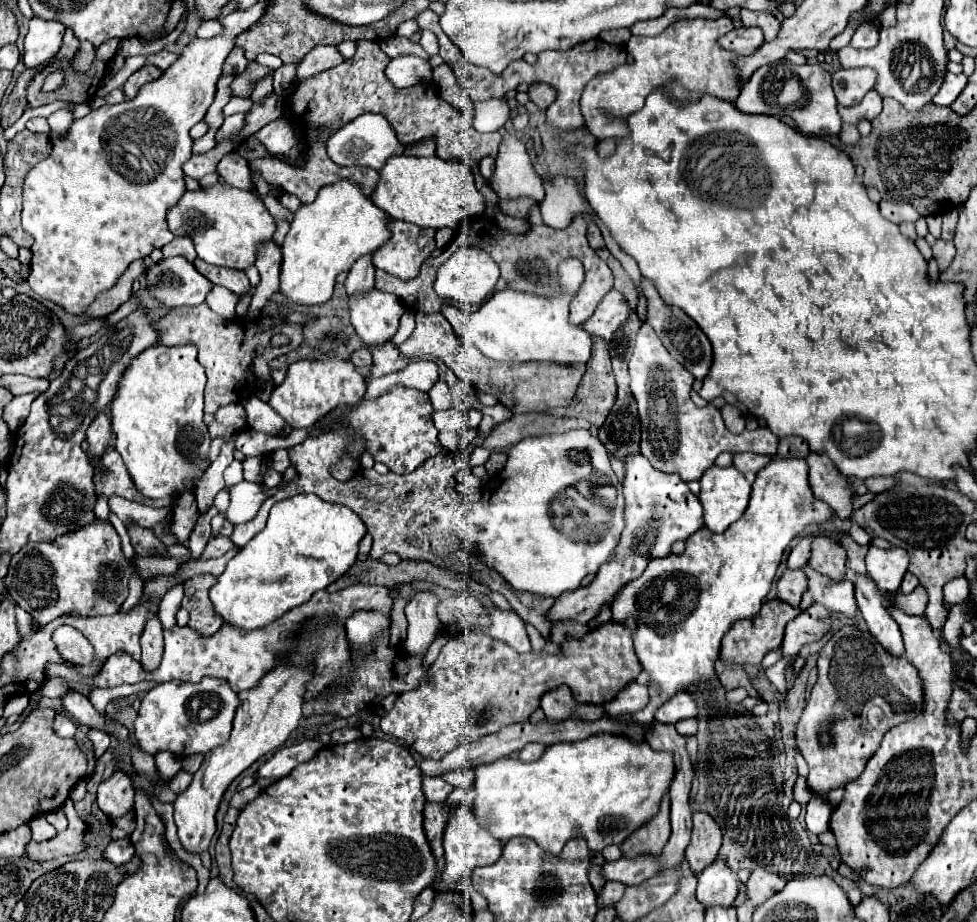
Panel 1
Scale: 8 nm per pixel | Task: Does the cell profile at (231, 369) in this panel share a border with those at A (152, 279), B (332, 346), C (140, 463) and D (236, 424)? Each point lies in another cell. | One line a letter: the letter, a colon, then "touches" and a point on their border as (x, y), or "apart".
A: touches (188, 307)
B: touches (270, 369)
C: touches (198, 362)
D: touches (226, 404)

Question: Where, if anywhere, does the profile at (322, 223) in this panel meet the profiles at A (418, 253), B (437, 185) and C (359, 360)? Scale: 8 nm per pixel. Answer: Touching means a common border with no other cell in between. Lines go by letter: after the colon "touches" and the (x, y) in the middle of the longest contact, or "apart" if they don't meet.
A: touches (387, 240)
B: touches (380, 208)
C: apart

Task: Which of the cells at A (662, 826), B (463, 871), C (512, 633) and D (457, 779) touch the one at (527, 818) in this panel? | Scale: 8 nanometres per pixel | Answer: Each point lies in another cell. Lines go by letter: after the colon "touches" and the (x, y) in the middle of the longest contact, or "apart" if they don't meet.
A: touches (646, 821)
B: touches (481, 824)
C: apart
D: touches (474, 777)

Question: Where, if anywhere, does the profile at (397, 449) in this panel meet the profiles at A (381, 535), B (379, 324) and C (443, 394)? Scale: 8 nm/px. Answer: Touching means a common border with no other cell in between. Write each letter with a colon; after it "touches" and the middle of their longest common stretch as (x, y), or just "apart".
A: touches (416, 467)
B: apart
C: touches (431, 401)

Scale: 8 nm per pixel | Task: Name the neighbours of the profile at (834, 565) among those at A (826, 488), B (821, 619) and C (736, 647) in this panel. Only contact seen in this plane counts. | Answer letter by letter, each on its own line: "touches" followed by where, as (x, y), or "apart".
A: apart
B: apart
C: apart

